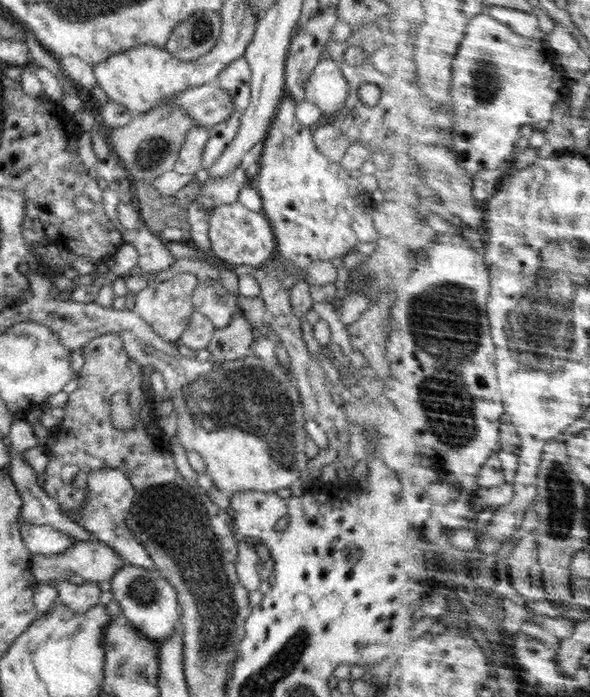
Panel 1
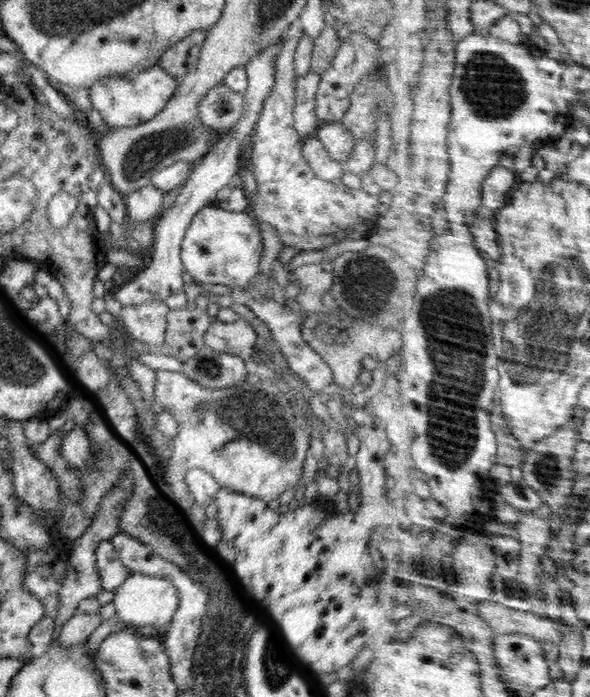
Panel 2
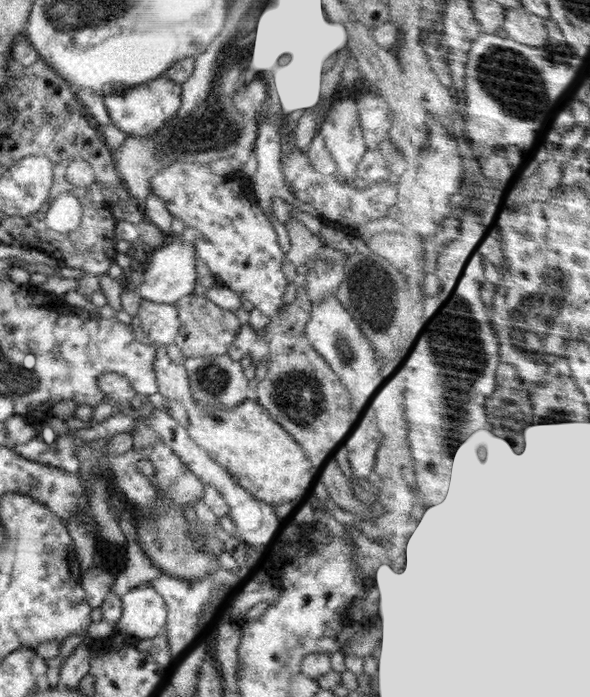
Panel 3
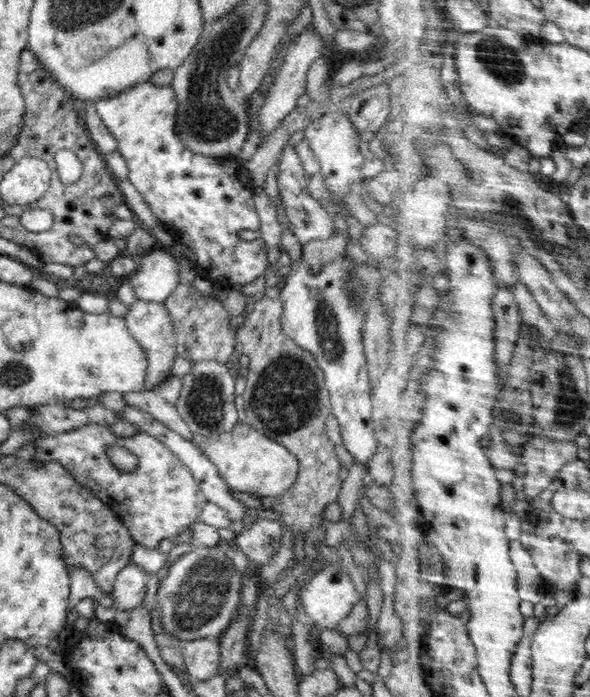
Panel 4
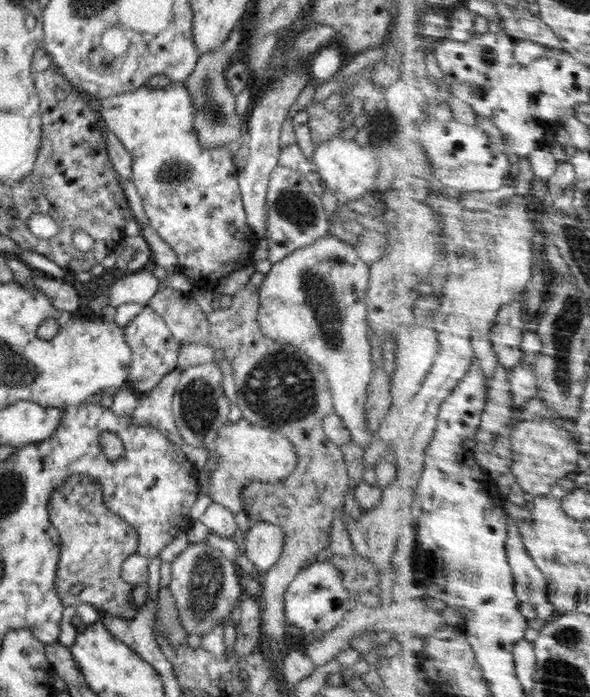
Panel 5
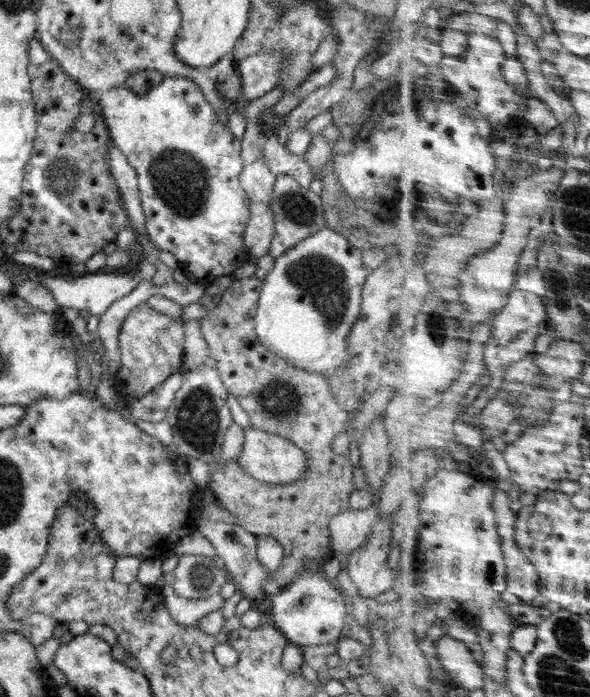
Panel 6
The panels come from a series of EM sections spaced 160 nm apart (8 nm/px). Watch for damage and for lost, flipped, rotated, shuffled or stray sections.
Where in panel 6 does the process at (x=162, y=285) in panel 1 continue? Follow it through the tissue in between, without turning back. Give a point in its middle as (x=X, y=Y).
(x=152, y=346)

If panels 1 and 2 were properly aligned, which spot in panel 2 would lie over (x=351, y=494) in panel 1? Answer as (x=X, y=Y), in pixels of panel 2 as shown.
(x=346, y=495)

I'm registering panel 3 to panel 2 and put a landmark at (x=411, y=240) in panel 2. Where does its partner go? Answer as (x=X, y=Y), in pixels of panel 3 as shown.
(x=417, y=241)

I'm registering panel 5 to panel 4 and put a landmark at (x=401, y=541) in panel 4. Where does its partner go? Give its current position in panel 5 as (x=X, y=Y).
(x=400, y=540)

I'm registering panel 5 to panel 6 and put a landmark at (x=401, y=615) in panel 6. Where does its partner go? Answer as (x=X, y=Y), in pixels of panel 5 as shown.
(x=399, y=615)

